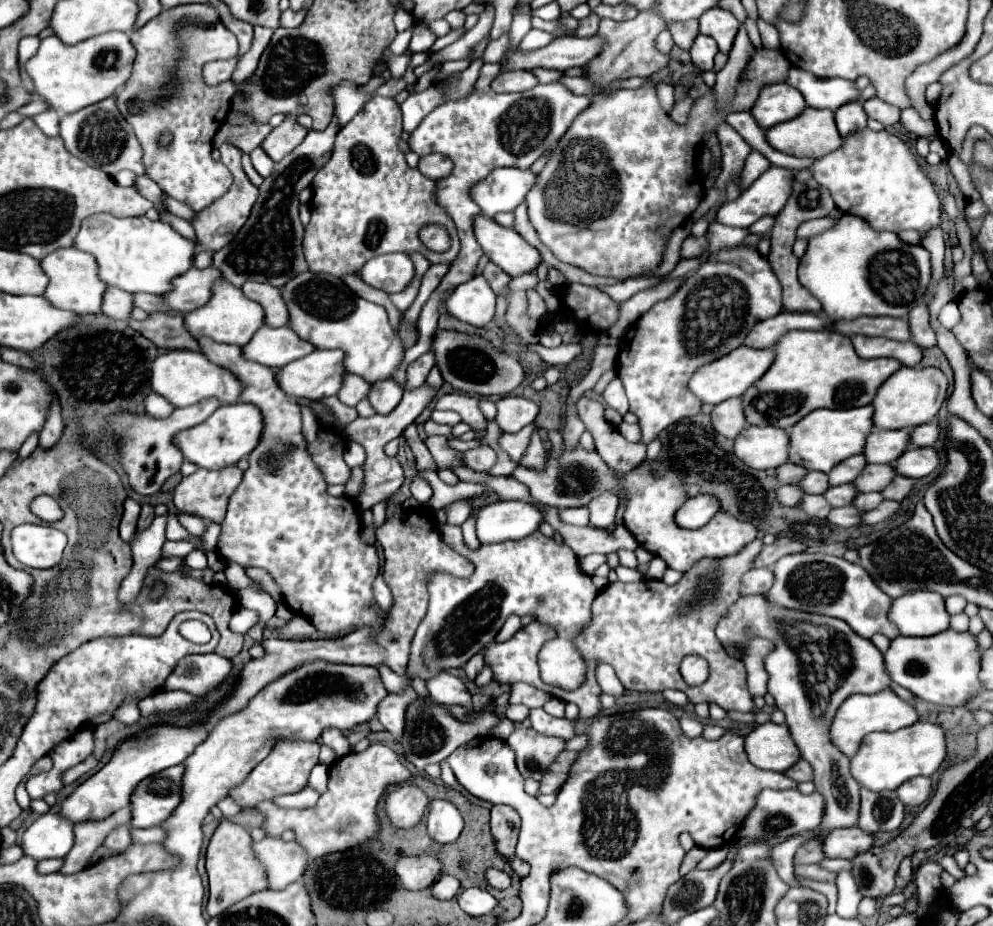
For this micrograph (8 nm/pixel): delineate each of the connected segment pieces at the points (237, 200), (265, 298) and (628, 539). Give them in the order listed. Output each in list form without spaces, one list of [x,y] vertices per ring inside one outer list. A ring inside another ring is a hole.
[[[220,146],[220,154],[222,154],[222,164],[232,172],[234,176],[234,184],[232,188],[224,194],[224,198],[220,198],[218,202],[214,202],[214,206],[208,206],[206,210],[198,212],[192,218],[192,226],[196,230],[196,234],[200,234],[200,246],[204,250],[222,250],[238,232],[238,226],[242,228],[244,222],[250,216],[250,210],[258,198],[258,188],[248,180],[248,176],[244,174],[242,166],[240,166],[240,156],[242,152],[236,146]],[[226,234],[230,234],[230,238],[226,238]]]
[[[246,282],[242,292],[256,300],[266,310],[266,324],[268,326],[286,326],[288,324],[288,308],[282,298],[282,290],[262,282]]]
[[[542,506],[546,510],[546,522],[564,538],[564,542],[574,550],[576,556],[586,556],[592,552],[608,554],[608,552],[618,552],[620,548],[626,550],[636,550],[638,542],[636,538],[624,528],[616,526],[610,530],[594,528],[594,526],[572,526],[560,520],[556,508]]]

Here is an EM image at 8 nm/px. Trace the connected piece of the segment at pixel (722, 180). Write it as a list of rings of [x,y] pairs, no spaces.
[[[720,122],[716,126],[716,136],[722,146],[722,174],[716,180],[716,188],[724,194],[726,186],[736,178],[736,174],[742,172],[744,160],[752,148],[728,122]]]

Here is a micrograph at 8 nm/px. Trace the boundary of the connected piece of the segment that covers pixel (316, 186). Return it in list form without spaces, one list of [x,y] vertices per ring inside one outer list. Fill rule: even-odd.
[[[372,98],[370,106],[366,106],[366,110],[362,110],[362,114],[358,114],[358,118],[350,122],[350,126],[344,126],[338,132],[330,160],[324,164],[324,168],[318,170],[312,180],[314,208],[310,208],[312,220],[306,226],[304,234],[304,256],[312,272],[328,272],[334,276],[354,274],[368,258],[384,252],[420,252],[430,264],[450,264],[458,256],[460,240],[456,234],[456,226],[446,210],[436,202],[436,182],[406,164],[404,154],[398,150],[400,134],[402,112],[392,98]],[[424,224],[442,224],[448,228],[452,238],[452,246],[448,252],[436,254],[424,248],[418,238],[418,232]]]

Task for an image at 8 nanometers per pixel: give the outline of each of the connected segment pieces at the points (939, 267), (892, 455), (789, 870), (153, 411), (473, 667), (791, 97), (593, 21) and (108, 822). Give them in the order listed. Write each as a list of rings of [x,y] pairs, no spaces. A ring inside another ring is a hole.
[[[936,226],[936,228],[928,230],[926,238],[922,240],[922,246],[932,254],[932,282],[930,282],[930,288],[934,288],[938,284],[938,280],[944,276],[946,240],[944,240],[942,226]]]
[[[874,430],[868,436],[864,454],[870,464],[886,464],[900,458],[910,446],[912,430]]]
[[[808,834],[788,838],[788,840],[784,840],[784,842],[780,842],[780,844],[776,844],[776,846],[772,848],[772,856],[770,856],[770,858],[772,858],[772,862],[774,862],[780,878],[782,878],[788,886],[802,886],[802,884],[796,882],[792,860],[794,860],[794,854],[796,854],[798,846],[800,846],[802,842],[806,842],[806,836],[808,836]]]
[[[152,392],[152,394],[146,396],[144,406],[146,406],[146,414],[150,414],[150,416],[154,416],[154,418],[168,418],[168,416],[176,410],[166,398],[162,398],[162,396],[156,394],[156,392]]]
[[[476,654],[474,658],[470,658],[470,660],[468,660],[468,664],[464,666],[464,672],[466,672],[468,680],[474,680],[474,678],[476,678],[476,674],[478,674],[482,668],[484,668],[484,660],[482,660],[482,654]]]
[[[786,82],[768,84],[760,90],[760,96],[752,108],[752,116],[756,118],[758,126],[768,130],[780,122],[788,122],[802,114],[806,102],[798,90],[786,86]]]
[[[590,14],[588,18],[584,18],[576,30],[576,36],[594,36],[598,30],[598,22],[600,18],[596,14]]]
[[[130,806],[114,812],[112,816],[104,818],[104,820],[86,820],[86,822],[78,822],[74,826],[74,834],[76,834],[76,842],[70,850],[70,854],[64,858],[64,866],[60,872],[64,874],[74,874],[78,870],[84,870],[84,866],[88,866],[92,854],[96,852],[98,846],[102,846],[104,838],[118,826],[130,824]]]

